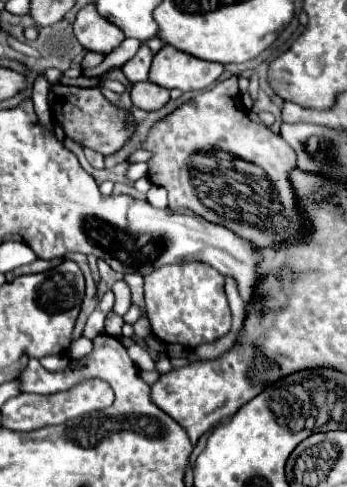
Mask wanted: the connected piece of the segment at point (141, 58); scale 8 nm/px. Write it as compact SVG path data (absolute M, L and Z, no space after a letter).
M143 43L143 45L139 47L137 55L135 55L131 61L127 61L121 69L123 69L125 77L127 77L131 83L137 83L137 81L147 81L151 61L153 61L153 53L151 53L151 49Z

